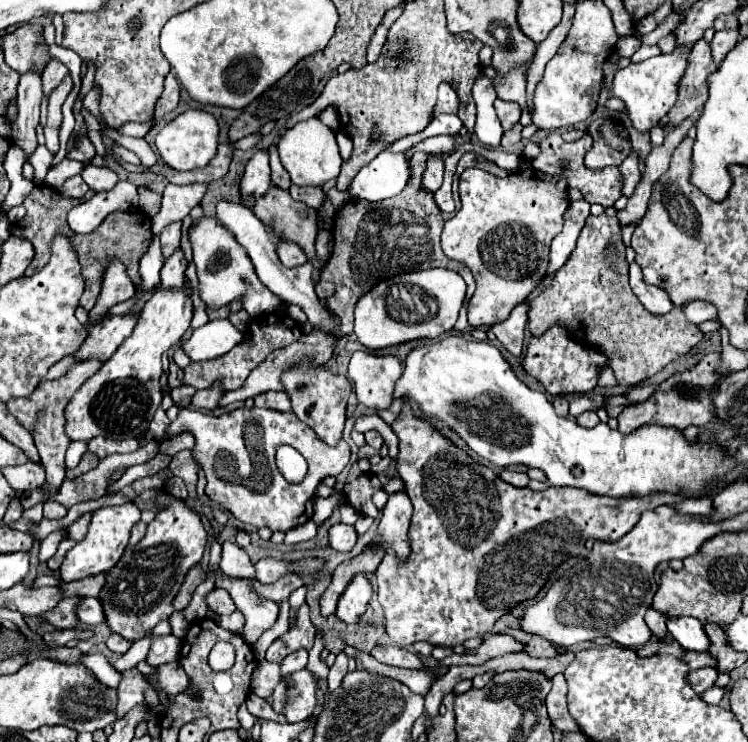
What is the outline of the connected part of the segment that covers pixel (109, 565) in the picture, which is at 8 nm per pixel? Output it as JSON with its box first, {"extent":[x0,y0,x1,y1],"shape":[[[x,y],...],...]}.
{"extent":[59,501,141,583],"shape":[[[127,501],[127,503],[115,505],[115,507],[97,509],[93,513],[93,519],[91,519],[91,525],[89,525],[85,541],[77,543],[71,551],[67,551],[67,555],[65,555],[65,559],[63,559],[63,563],[59,567],[61,579],[65,583],[69,583],[69,581],[77,581],[77,579],[83,579],[83,577],[113,569],[117,565],[117,561],[121,559],[125,547],[127,547],[131,527],[139,519],[141,519],[141,509],[137,507],[135,501]]]}

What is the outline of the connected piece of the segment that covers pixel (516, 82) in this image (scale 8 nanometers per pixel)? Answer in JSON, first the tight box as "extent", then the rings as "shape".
{"extent":[495,71,531,125],"shape":[[[511,71],[503,79],[495,79],[495,89],[503,101],[515,101],[521,105],[523,121],[525,121],[525,125],[529,125],[531,113],[527,107],[527,79],[525,79],[525,75],[521,71]]]}

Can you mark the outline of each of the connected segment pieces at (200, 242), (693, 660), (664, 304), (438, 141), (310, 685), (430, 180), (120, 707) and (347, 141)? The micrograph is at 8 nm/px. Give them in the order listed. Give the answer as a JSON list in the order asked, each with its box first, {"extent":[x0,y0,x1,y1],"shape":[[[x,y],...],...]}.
[{"extent":[189,217,281,317],"shape":[[[203,217],[199,223],[193,223],[189,231],[189,239],[193,245],[193,261],[197,265],[199,295],[207,307],[221,309],[229,305],[233,299],[243,299],[243,309],[251,317],[261,317],[261,315],[269,315],[281,303],[281,299],[257,279],[247,251],[215,219]]]},{"extent":[683,651,717,669],"shape":[[[689,651],[683,661],[691,667],[691,669],[703,669],[703,667],[717,667],[717,659],[713,659],[713,655],[709,653],[697,653],[697,651]]]},{"extent":[629,263,673,315],"shape":[[[631,263],[631,271],[629,271],[629,283],[633,293],[639,297],[639,301],[643,303],[643,307],[655,315],[663,315],[667,311],[673,309],[673,303],[669,303],[669,295],[665,295],[665,291],[661,291],[659,287],[653,285],[645,285],[641,279],[641,265],[639,263]]]},{"extent":[405,135,457,155],"shape":[[[437,135],[437,137],[423,139],[417,145],[413,145],[411,149],[407,149],[405,155],[413,155],[417,151],[425,151],[427,155],[445,155],[445,153],[451,153],[453,145],[455,145],[455,137],[457,135]]]},{"extent":[283,669,319,723],"shape":[[[303,669],[291,675],[295,681],[295,687],[287,691],[287,705],[283,709],[283,715],[289,723],[305,721],[313,715],[313,709],[317,705],[317,691],[319,691],[319,679]]]},{"extent":[423,158,445,193],"shape":[[[428,158],[425,173],[423,173],[423,187],[431,193],[435,193],[441,187],[445,164],[442,159]]]},{"extent":[117,669,151,719],"shape":[[[127,669],[121,673],[121,683],[117,687],[117,695],[119,695],[119,701],[117,701],[117,719],[121,715],[125,715],[125,711],[141,705],[141,707],[149,707],[147,701],[145,701],[145,691],[151,689],[151,683],[149,679],[137,669]]]},{"extent":[336,131,353,162],"shape":[[[338,131],[338,133],[336,133],[336,139],[343,162],[348,161],[353,151],[351,137],[345,131]]]}]

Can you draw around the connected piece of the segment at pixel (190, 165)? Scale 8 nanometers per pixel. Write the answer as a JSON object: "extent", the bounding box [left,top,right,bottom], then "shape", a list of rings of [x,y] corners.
{"extent":[155,109,219,171],"shape":[[[199,109],[183,111],[173,121],[169,121],[155,137],[155,145],[161,159],[177,171],[191,171],[205,167],[213,159],[217,151],[217,143],[219,143],[219,125],[215,117]]]}

